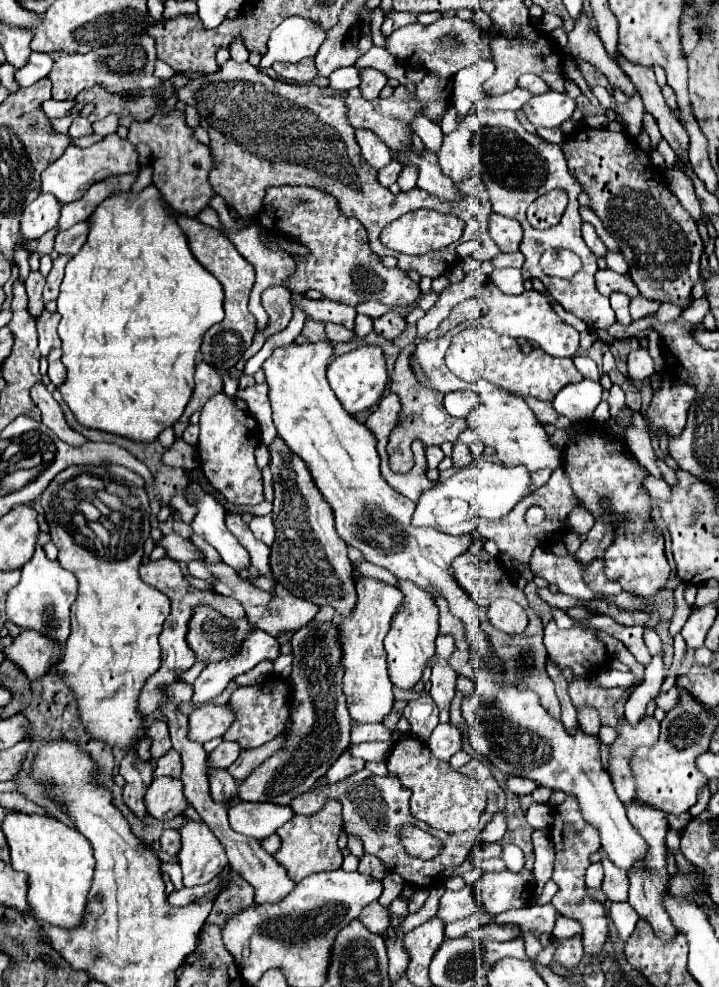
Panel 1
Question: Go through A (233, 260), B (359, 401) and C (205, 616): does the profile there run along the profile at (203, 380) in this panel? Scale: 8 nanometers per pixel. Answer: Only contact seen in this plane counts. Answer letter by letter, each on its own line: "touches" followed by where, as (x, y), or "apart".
A: touches (210, 364)
B: apart
C: apart

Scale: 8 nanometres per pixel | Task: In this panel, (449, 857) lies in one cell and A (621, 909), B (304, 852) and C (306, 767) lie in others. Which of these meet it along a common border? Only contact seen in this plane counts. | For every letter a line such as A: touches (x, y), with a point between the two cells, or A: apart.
A: apart
B: touches (322, 806)
C: touches (302, 792)

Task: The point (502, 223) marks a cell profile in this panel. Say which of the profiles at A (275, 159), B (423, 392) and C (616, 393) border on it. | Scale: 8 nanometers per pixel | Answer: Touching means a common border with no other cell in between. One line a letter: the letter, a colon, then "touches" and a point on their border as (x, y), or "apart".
A: touches (488, 221)
B: apart
C: apart

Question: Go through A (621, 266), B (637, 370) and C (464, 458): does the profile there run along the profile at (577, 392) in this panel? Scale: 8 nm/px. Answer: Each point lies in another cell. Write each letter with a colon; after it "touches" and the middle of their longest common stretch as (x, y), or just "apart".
A: apart
B: apart
C: apart

